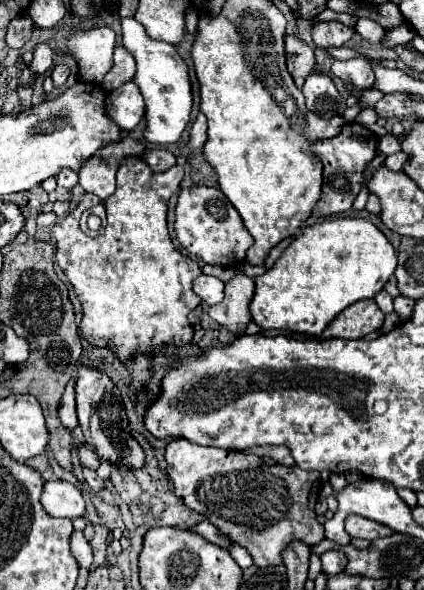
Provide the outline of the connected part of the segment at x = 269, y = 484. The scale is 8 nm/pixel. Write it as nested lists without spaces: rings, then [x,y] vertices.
[[[186,439],[170,441],[164,459],[176,497],[248,549],[256,567],[280,565],[280,553],[292,539],[300,539],[310,547],[324,539],[324,525],[316,523],[314,513],[320,491],[320,475],[316,471],[266,465],[256,455],[200,447]]]

